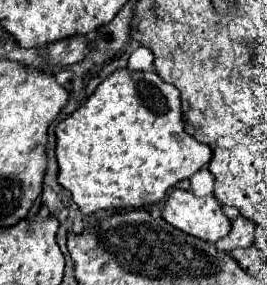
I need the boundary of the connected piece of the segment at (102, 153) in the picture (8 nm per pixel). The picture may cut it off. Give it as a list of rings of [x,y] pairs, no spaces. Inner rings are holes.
[[[119,68],[97,86],[97,90],[79,110],[57,124],[55,134],[59,184],[71,192],[73,202],[87,216],[107,208],[135,208],[155,204],[167,194],[171,186],[191,178],[213,158],[209,144],[203,144],[185,132],[181,96],[175,86],[163,82],[155,70],[133,72],[129,68]]]

